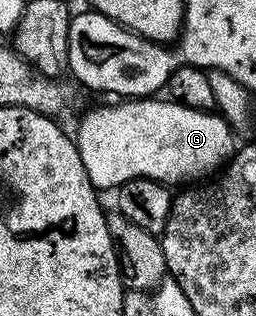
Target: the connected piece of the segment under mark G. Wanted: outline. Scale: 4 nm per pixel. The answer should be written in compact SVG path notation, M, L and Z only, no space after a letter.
M167 97L107 102L111 103L93 108L80 121L79 135L77 134L77 146L81 161L85 165L85 173L89 173L89 181L96 189L118 189L131 179L156 179L158 183L168 185L187 185L192 181L203 181L212 173L218 172L237 150L235 135L231 132L234 131L232 124L215 111L189 109Z

